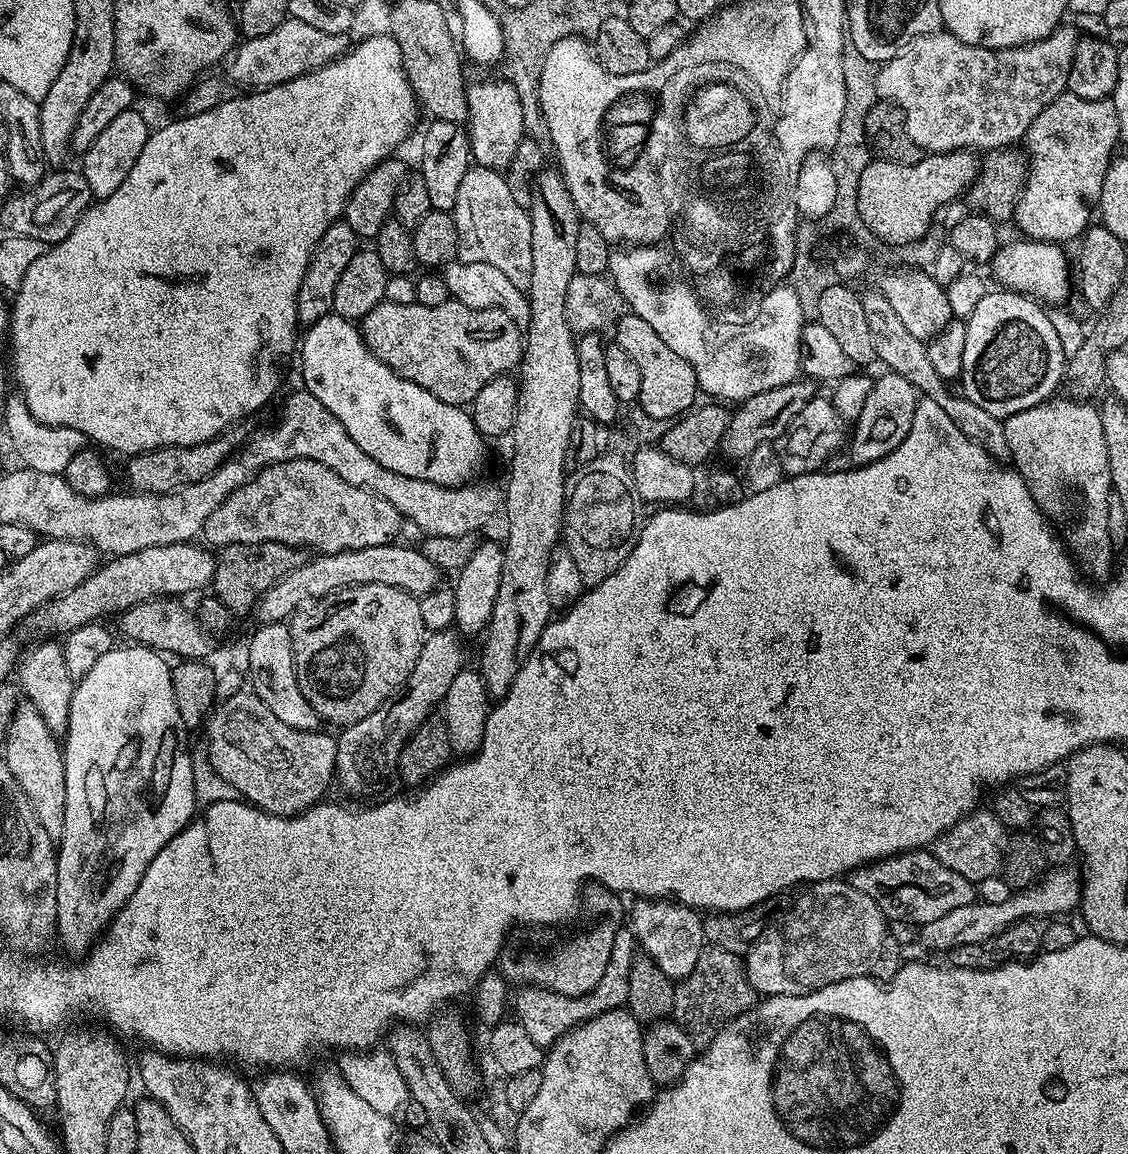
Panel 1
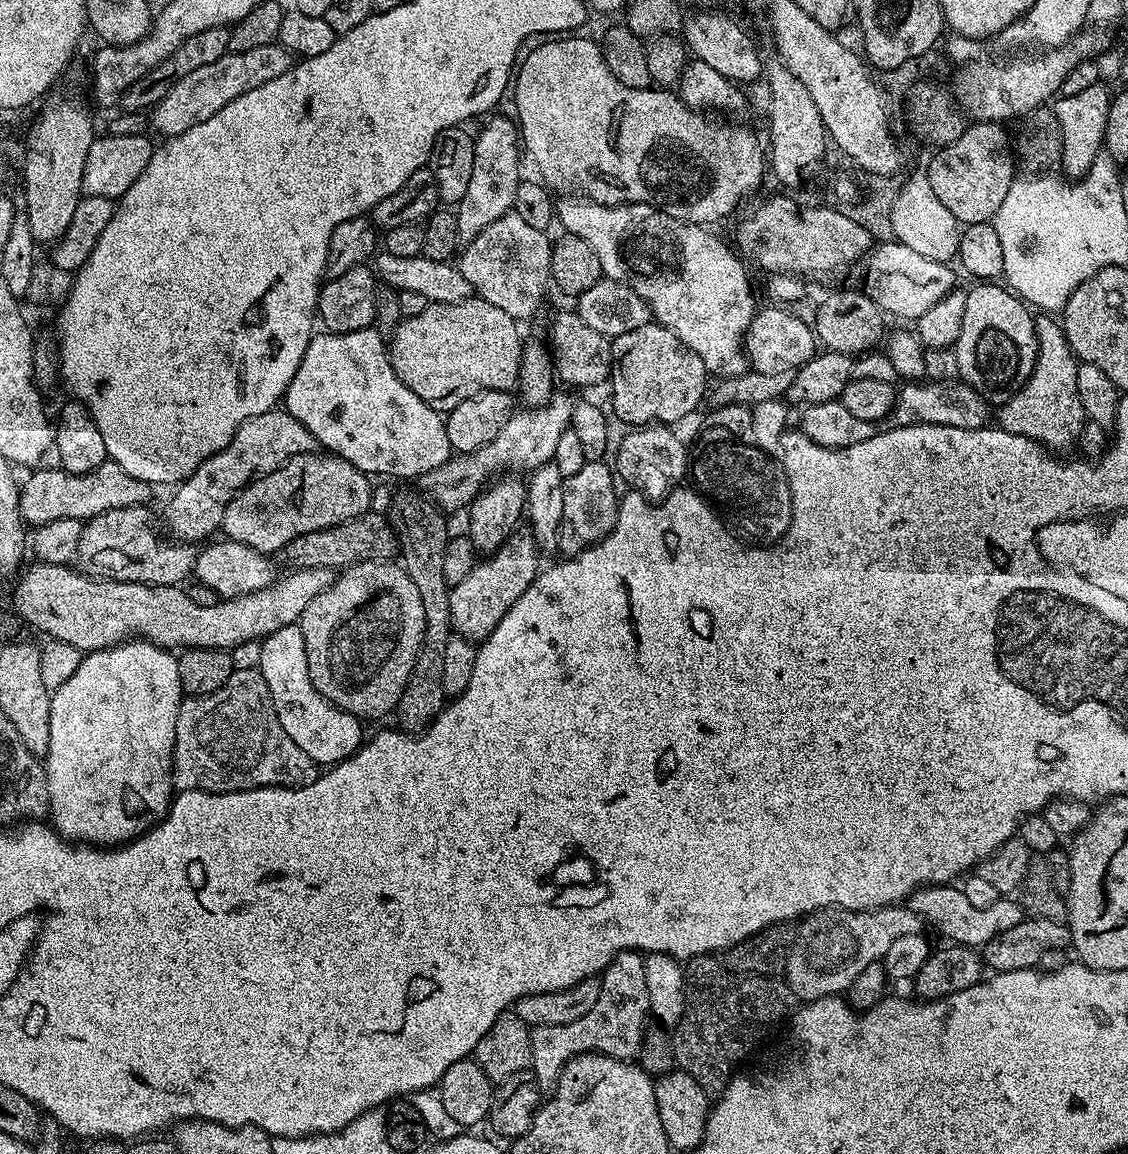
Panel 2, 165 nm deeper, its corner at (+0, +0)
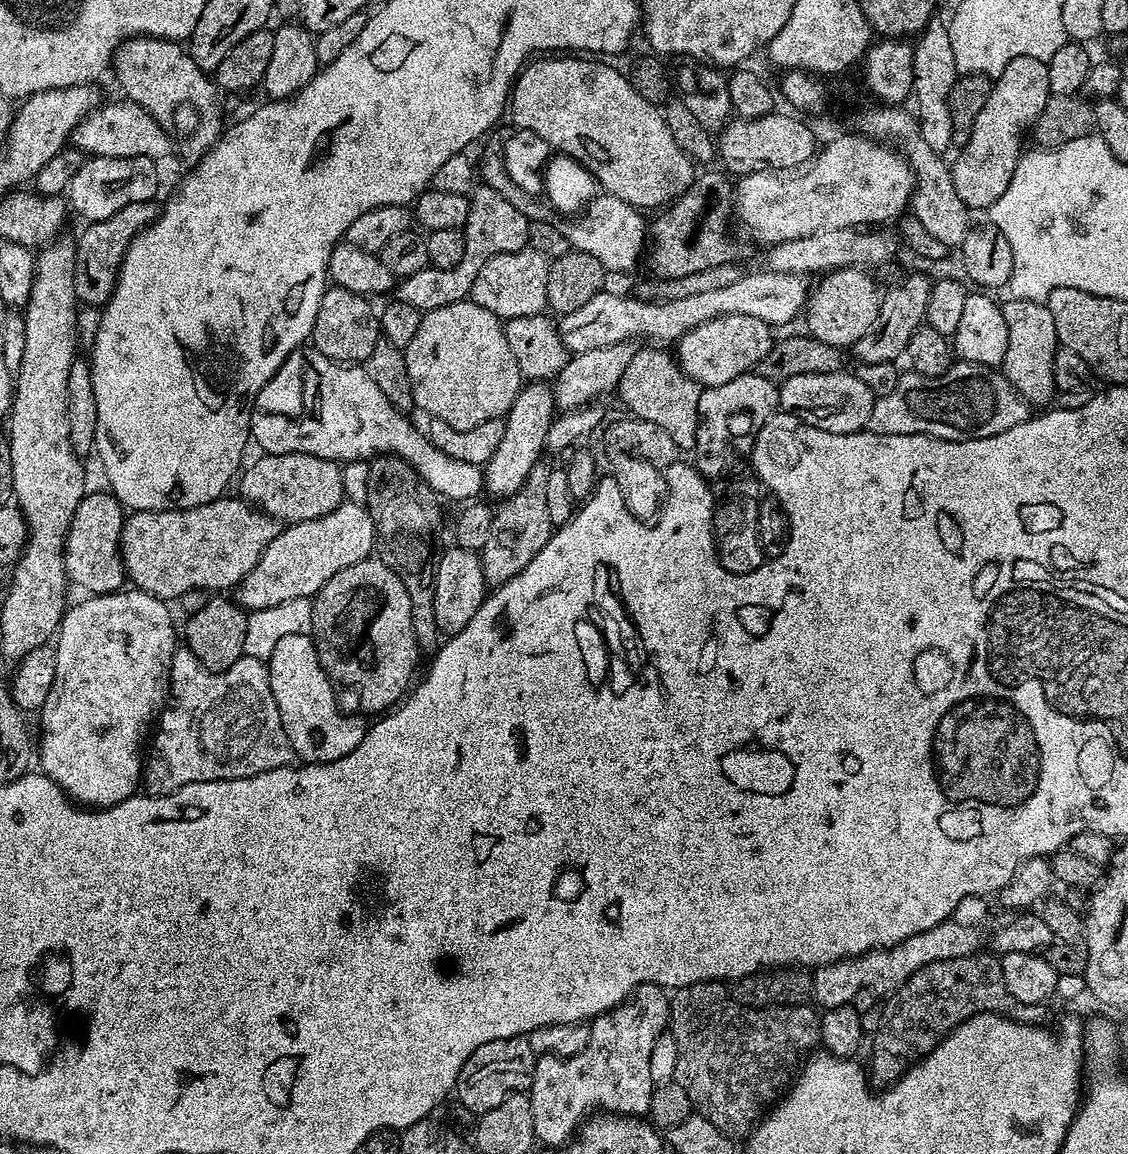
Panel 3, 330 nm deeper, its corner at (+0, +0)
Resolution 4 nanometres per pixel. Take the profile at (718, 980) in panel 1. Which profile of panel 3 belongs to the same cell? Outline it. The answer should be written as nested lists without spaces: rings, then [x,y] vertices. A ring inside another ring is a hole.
[[[709,982],[675,989],[670,1000],[670,1034],[678,1042],[674,1082],[686,1090],[693,1109],[718,1126],[725,1136],[744,1138],[785,1095],[802,1061],[813,1051],[812,1047],[816,1048],[821,1043],[821,1013],[811,1003],[774,1004],[767,1008],[749,1006],[724,988],[727,987],[723,983]]]

